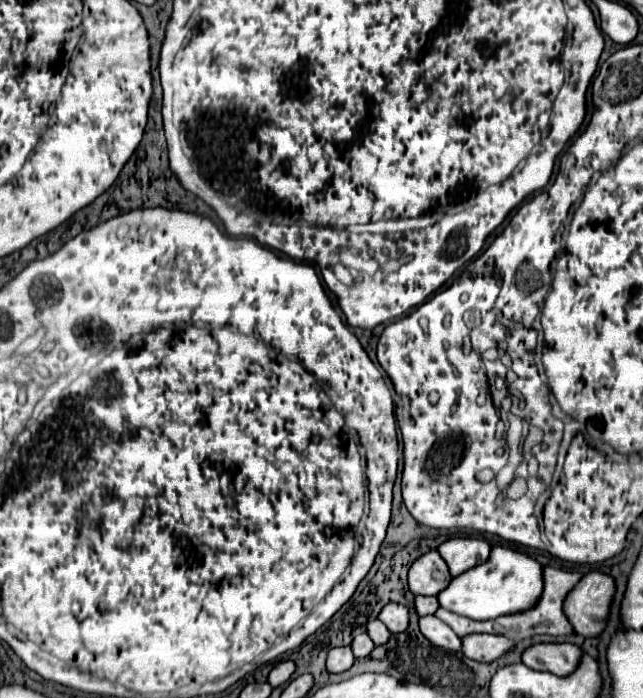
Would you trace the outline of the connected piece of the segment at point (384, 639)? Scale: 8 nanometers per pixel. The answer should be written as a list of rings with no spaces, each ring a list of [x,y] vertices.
[[[373,620],[373,622],[369,622],[369,626],[367,626],[367,634],[371,636],[371,640],[373,640],[377,646],[387,644],[389,638],[391,638],[391,632],[387,630],[387,626],[385,626],[381,620]]]

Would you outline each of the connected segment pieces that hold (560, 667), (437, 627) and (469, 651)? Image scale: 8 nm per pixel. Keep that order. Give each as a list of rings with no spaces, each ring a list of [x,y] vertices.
[[[563,642],[563,644],[535,644],[523,652],[523,664],[541,670],[541,672],[551,672],[555,676],[569,676],[577,670],[581,662],[583,650],[575,644]]]
[[[423,616],[419,620],[421,634],[427,636],[435,646],[445,648],[449,652],[459,652],[461,650],[461,638],[437,616]]]
[[[469,634],[463,638],[463,654],[475,662],[495,662],[513,648],[513,640],[495,634]]]

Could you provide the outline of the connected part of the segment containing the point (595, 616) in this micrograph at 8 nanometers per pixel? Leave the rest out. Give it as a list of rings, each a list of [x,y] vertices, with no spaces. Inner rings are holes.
[[[589,572],[583,576],[583,580],[573,588],[573,592],[565,600],[565,614],[569,616],[569,622],[573,624],[575,632],[585,638],[597,638],[605,630],[605,620],[611,612],[611,602],[615,596],[615,582],[611,576],[601,572]]]

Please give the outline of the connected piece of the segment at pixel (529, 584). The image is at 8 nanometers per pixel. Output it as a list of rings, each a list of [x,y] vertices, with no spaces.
[[[493,546],[487,562],[471,568],[469,572],[451,580],[449,588],[441,592],[439,604],[445,610],[467,616],[471,620],[493,620],[499,616],[521,614],[531,610],[543,592],[543,568],[539,562],[529,558],[523,552]]]

